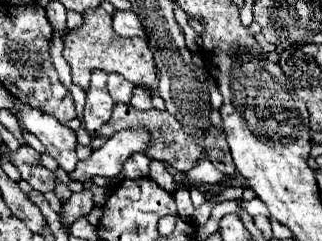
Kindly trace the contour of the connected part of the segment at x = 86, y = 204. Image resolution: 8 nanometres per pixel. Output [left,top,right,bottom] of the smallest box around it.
[60,189,94,225]

